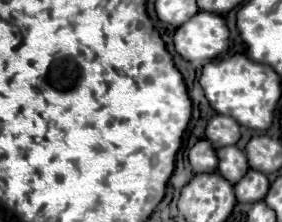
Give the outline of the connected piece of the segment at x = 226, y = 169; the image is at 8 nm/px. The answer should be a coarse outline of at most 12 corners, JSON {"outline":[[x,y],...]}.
{"outline":[[237,146],[217,150],[217,172],[237,184],[249,170]]}

